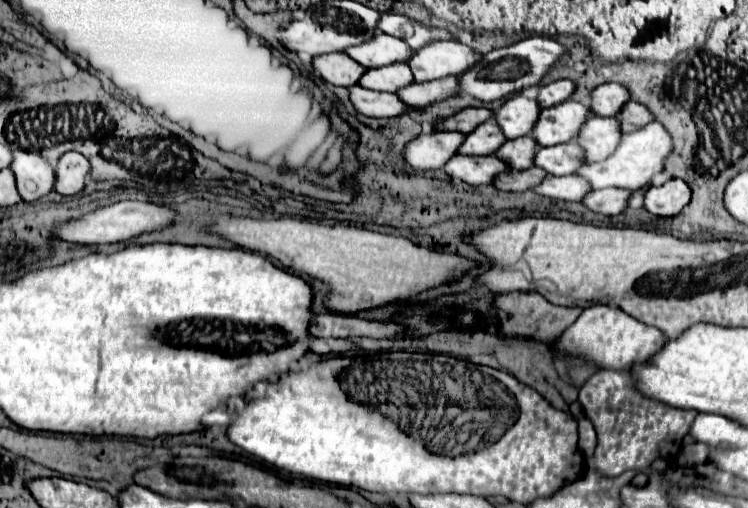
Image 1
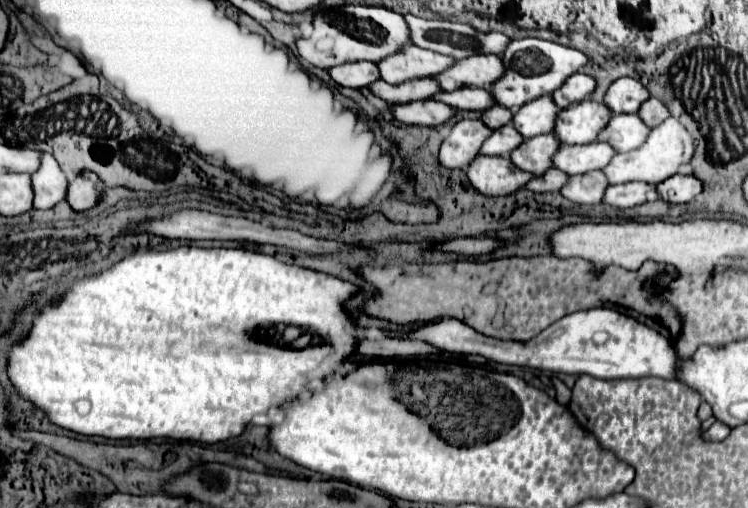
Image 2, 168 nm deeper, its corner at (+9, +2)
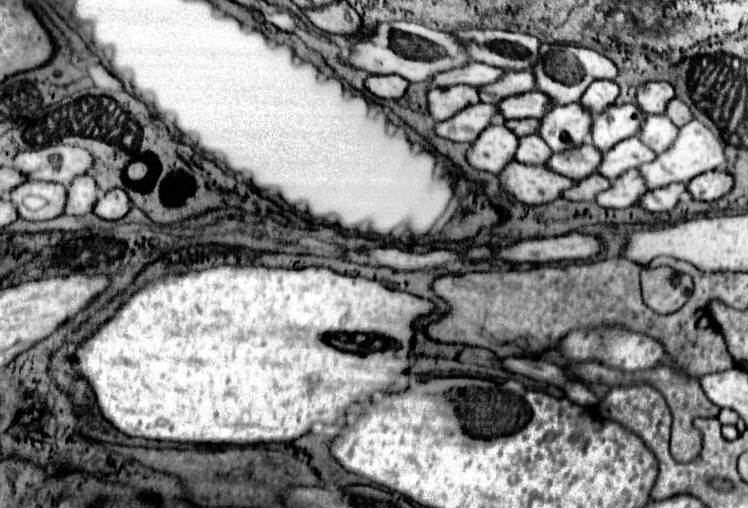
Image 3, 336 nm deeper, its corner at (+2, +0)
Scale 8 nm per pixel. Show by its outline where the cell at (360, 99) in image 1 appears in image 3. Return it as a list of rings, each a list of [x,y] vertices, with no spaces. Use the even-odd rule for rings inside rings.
[[[486,103],[470,105],[462,109],[458,115],[454,115],[452,119],[438,123],[436,133],[450,141],[474,143],[480,137],[482,129],[486,129],[486,125],[492,125],[492,119],[496,115],[498,115],[496,105],[486,105]]]

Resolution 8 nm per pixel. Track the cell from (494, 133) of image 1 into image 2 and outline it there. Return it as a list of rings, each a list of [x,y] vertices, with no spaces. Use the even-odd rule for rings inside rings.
[[[503,125],[495,129],[485,141],[483,147],[479,149],[479,155],[497,155],[497,157],[509,157],[509,153],[519,147],[523,137],[509,125]]]

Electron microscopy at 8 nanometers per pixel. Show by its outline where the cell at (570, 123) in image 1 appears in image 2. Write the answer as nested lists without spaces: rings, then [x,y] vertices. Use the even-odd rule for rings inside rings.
[[[583,99],[583,103],[557,113],[555,137],[561,143],[591,143],[607,125],[609,117],[611,111],[603,103]]]

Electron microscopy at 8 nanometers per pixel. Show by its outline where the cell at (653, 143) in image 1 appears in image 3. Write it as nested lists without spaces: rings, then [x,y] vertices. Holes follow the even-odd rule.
[[[694,119],[680,129],[676,143],[666,153],[660,153],[652,163],[644,163],[640,171],[646,177],[648,187],[658,189],[670,183],[690,183],[696,175],[712,169],[722,169],[724,165],[726,165],[726,155],[724,155],[722,141],[704,123]]]

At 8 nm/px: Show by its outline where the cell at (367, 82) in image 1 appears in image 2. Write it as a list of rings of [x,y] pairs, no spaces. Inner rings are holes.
[[[377,79],[375,83],[371,83],[369,91],[387,103],[409,103],[417,99],[429,99],[433,93],[439,91],[439,85],[431,79],[413,79],[411,83],[397,85],[383,83],[381,79]]]

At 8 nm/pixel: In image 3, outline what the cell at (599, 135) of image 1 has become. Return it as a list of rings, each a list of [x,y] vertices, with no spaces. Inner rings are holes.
[[[648,115],[640,131],[640,141],[656,153],[664,153],[678,137],[678,127],[666,115]]]

